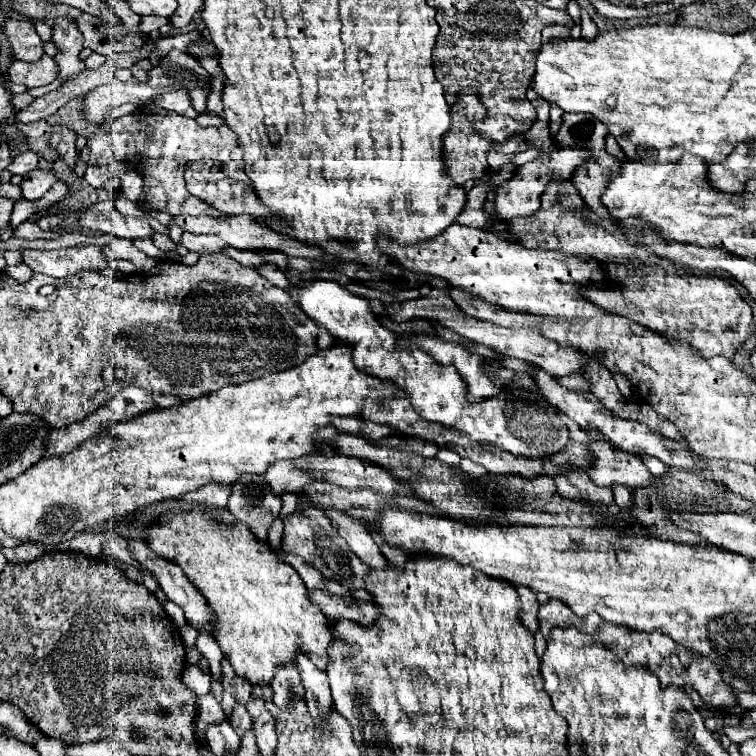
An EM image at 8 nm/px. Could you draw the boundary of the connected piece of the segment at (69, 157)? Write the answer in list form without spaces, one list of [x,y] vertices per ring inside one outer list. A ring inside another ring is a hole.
[[[55,128],[51,134],[51,146],[59,152],[61,160],[69,166],[75,168],[77,164],[77,148],[75,148],[75,132],[67,128]]]

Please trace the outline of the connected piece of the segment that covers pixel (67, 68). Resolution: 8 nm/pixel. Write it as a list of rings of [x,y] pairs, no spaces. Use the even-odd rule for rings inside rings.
[[[57,16],[53,20],[53,42],[59,48],[59,54],[55,56],[55,62],[59,66],[61,78],[71,78],[85,70],[83,60],[79,60],[79,52],[83,50],[83,36],[69,16]]]

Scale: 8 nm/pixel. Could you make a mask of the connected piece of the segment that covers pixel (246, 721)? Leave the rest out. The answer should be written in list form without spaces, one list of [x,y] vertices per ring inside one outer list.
[[[235,704],[233,712],[231,712],[231,724],[239,736],[243,736],[253,726],[253,720],[251,720],[249,712],[245,710],[245,704]]]

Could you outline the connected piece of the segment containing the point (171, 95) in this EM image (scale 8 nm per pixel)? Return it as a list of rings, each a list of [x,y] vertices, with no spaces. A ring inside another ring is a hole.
[[[179,88],[179,90],[173,90],[173,92],[165,92],[163,96],[159,96],[157,104],[167,108],[167,110],[173,110],[177,114],[189,116],[189,118],[197,118],[199,116],[199,112],[193,108],[191,90],[189,88]]]

